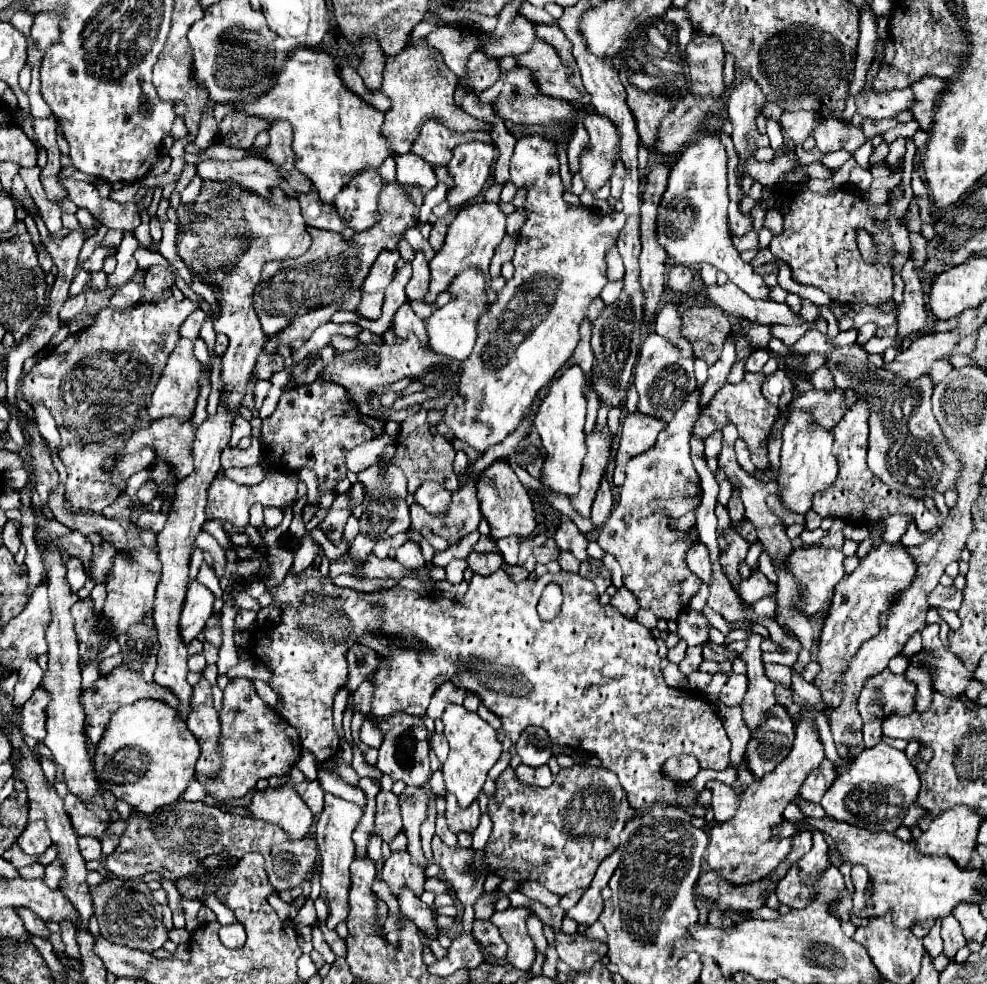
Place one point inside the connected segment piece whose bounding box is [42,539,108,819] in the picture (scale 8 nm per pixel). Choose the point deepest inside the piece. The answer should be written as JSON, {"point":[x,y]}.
{"point":[65,724]}

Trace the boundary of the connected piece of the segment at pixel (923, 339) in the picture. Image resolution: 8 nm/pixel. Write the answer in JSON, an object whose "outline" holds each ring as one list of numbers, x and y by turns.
{"outline":[[946,331,946,333,920,333,906,351,898,351,896,359,884,369,894,371,902,375,904,379,918,379,926,373,930,373,932,365,940,361,942,357,948,357,956,345,960,343,960,333,958,331]]}

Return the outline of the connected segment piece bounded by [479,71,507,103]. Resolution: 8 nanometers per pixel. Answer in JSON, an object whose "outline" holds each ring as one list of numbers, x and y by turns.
{"outline":[[501,72,499,80,490,89,483,91,479,95,480,103,493,103,497,99,504,84,503,79,506,76,505,74,507,72]]}

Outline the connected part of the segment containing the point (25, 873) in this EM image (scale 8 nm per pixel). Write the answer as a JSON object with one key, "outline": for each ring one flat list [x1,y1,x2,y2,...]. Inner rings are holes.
{"outline":[[34,863,34,865,22,867,18,871,20,871,20,877,24,877,24,879,44,879,44,865,42,863]]}

